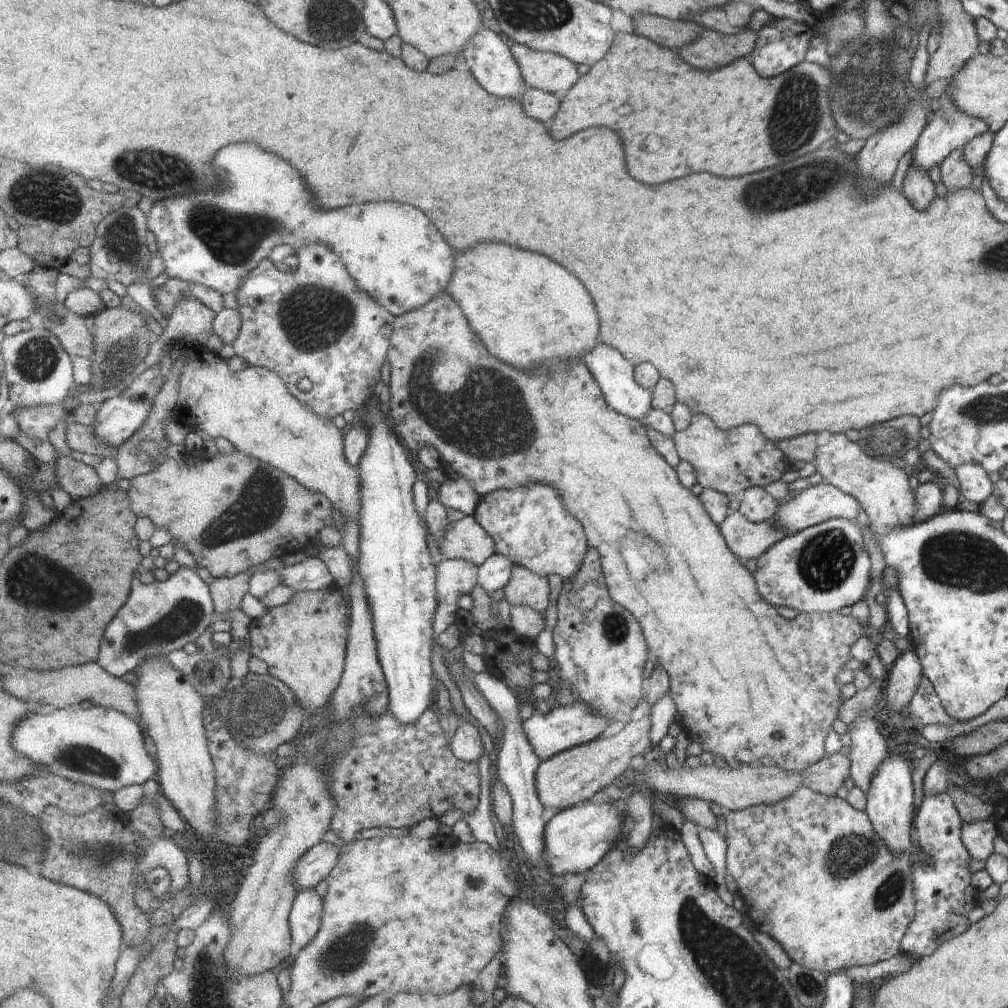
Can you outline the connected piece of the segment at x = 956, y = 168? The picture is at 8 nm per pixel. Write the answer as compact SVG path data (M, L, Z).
M962 148L951 150L939 164L940 182L948 192L971 188L972 170L963 160Z

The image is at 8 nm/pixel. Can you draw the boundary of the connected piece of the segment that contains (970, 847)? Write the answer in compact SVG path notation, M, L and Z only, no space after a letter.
M991 818L961 822L959 838L970 858L985 862L993 848L993 839L997 837L997 828Z

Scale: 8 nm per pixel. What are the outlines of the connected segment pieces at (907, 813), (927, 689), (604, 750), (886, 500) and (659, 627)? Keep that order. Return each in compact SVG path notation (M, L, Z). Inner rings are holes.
M902 750L889 753L887 758L875 768L871 776L865 801L865 816L873 827L879 840L889 852L909 852L912 849L909 831L913 820L913 793L911 785L911 768L909 762L901 757Z
M922 676L920 686L915 690L915 694L907 702L907 707L903 712L907 725L912 728L922 728L935 724L947 726L957 720L951 719L941 708L937 695L931 684L927 682L927 677Z
M645 715L642 719L624 726L624 729L616 735L576 746L542 761L535 780L541 804L546 810L558 808L562 811L579 804L581 800L593 798L599 790L610 784L620 783L624 774L630 769L629 762L635 756L651 754L652 746L649 738L651 726L653 717Z
M831 433L828 442L815 450L812 464L823 482L831 484L859 502L862 518L872 534L883 536L895 528L921 524L918 513L915 512L914 492L907 483L909 470L901 469L893 462L873 460L857 443L847 440L844 433Z
M447 291L443 292L443 294L439 294L435 296L435 299L429 300L425 306L421 306L421 308L415 308L415 310L411 310L411 312L407 312L407 314L403 314L401 316L397 316L394 322L394 332L391 337L391 348L390 354L388 355L388 363L391 367L391 375L390 375L390 420L394 420L395 430L399 436L399 439L403 442L403 444L413 450L417 455L421 450L423 450L423 446L433 446L437 452L442 456L442 462L445 466L444 471L449 476L461 477L465 478L465 480L469 480L471 482L471 486L475 488L475 492L479 494L480 497L485 496L486 494L495 492L496 490L515 490L517 486L523 486L523 484L529 484L529 482L549 482L549 484L553 484L561 494L563 494L563 500L565 500L565 508L569 510L569 512L573 512L573 516L575 518L579 518L581 522L583 522L583 526L587 528L587 540L590 544L590 548L597 548L597 552L602 556L602 565L603 570L606 576L606 581L608 584L608 588L610 589L611 596L614 597L616 601L619 601L619 604L622 604L635 616L635 618L639 621L639 624L642 624L643 632L646 634L647 644L650 650L650 659L647 660L647 664L645 664L645 668L643 670L643 678L649 678L653 672L655 672L655 668L657 666L663 666L665 670L669 673L670 678L670 686L672 689L673 702L675 702L675 706L677 706L677 719L680 720L678 723L683 732L685 732L686 736L690 739L691 742L697 742L697 744L701 748L701 752L709 752L713 758L715 756L721 757L727 768L733 768L735 764L752 764L752 765L761 765L766 767L777 767L784 771L791 772L799 772L805 770L807 766L811 766L811 764L815 764L818 760L823 760L826 757L826 752L823 749L823 742L825 740L825 736L828 732L832 730L831 726L833 720L838 718L839 710L843 703L843 698L841 697L841 691L839 690L840 686L837 684L835 680L835 676L843 669L845 669L845 664L851 660L851 656L849 654L849 648L853 646L853 642L855 640L859 640L861 636L864 635L865 628L861 626L861 624L857 624L855 618L851 618L850 615L842 616L839 612L828 612L828 613L799 613L792 619L784 619L781 617L776 611L776 607L771 606L771 604L767 604L759 596L759 592L757 592L757 588L754 582L754 578L752 574L744 567L739 564L738 557L731 552L730 547L726 544L725 538L722 536L721 530L718 528L718 525L714 523L710 519L710 515L705 511L702 507L701 501L697 496L691 493L691 490L687 488L678 476L678 472L657 452L657 449L654 447L654 444L650 441L650 437L647 436L646 427L642 423L642 421L635 420L635 418L631 418L621 412L617 412L616 408L613 408L609 402L607 402L606 397L603 394L601 386L599 386L598 380L595 380L594 373L591 372L590 368L587 364L584 363L583 360L573 360L571 364L563 364L563 366L555 366L555 368L551 368L551 370L557 370L557 372L553 372L551 376L549 376L549 372L537 372L537 374L523 374L523 372L519 372L519 370L515 370L515 368L511 368L511 366L507 366L505 362L501 362L499 358L495 358L487 348L485 348L485 344L483 344L483 340L473 332L473 328L471 328L470 320L467 320L467 316L463 314L463 309L459 306L458 301L454 299Z

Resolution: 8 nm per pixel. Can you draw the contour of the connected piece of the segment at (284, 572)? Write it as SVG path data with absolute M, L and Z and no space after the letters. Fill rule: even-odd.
M308 556L307 560L293 566L285 566L281 571L281 586L296 591L323 590L335 584L335 578L327 565L319 557Z

